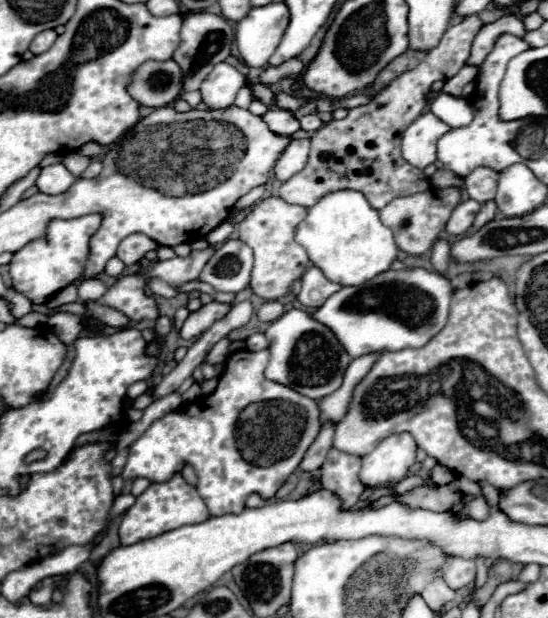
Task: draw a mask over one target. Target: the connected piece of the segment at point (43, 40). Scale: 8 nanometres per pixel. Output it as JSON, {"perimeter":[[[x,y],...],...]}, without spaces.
{"perimeter":[[[45,30],[45,32],[41,32],[41,34],[35,36],[35,40],[31,42],[29,50],[33,54],[43,54],[43,52],[47,52],[51,48],[51,44],[55,42],[55,38],[57,38],[57,32],[55,30]]]}

